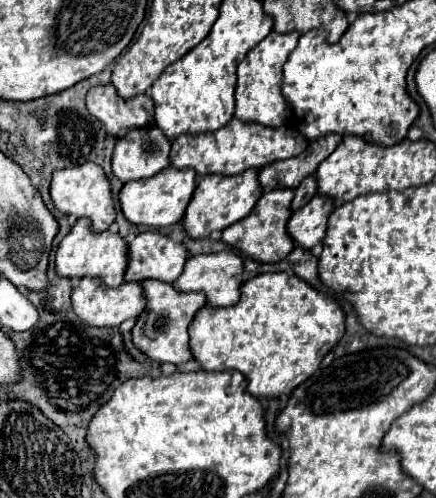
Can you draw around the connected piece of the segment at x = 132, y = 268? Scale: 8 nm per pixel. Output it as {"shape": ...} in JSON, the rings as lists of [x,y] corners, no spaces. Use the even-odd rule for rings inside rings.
{"shape":[[[143,232],[129,244],[125,280],[141,282],[151,278],[173,284],[181,274],[185,260],[187,250],[183,244],[157,232]]]}

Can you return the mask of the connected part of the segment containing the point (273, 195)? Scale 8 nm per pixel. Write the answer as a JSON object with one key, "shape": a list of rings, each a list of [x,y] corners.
{"shape":[[[273,190],[263,194],[255,208],[251,210],[249,216],[245,216],[243,220],[231,224],[229,228],[223,230],[221,234],[221,242],[225,242],[227,246],[231,246],[233,250],[241,252],[243,256],[259,262],[259,264],[271,264],[271,262],[281,262],[291,250],[293,250],[293,240],[289,238],[285,224],[291,216],[291,200],[293,200],[293,192],[291,190]]]}

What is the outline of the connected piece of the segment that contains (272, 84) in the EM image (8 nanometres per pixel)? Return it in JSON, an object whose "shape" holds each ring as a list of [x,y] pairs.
{"shape":[[[271,32],[267,38],[263,38],[255,48],[249,50],[249,54],[243,58],[243,62],[237,66],[237,88],[235,88],[235,116],[241,122],[255,122],[261,126],[283,126],[291,118],[291,108],[287,106],[285,98],[281,96],[281,68],[295,48],[299,40],[297,32],[279,34]]]}

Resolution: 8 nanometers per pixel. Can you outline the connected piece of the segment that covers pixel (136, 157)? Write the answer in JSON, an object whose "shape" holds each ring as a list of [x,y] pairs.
{"shape":[[[147,124],[145,128],[133,128],[123,138],[117,138],[111,158],[111,170],[115,178],[119,178],[121,182],[149,178],[169,166],[169,150],[171,142],[163,136],[163,132],[155,124]]]}

